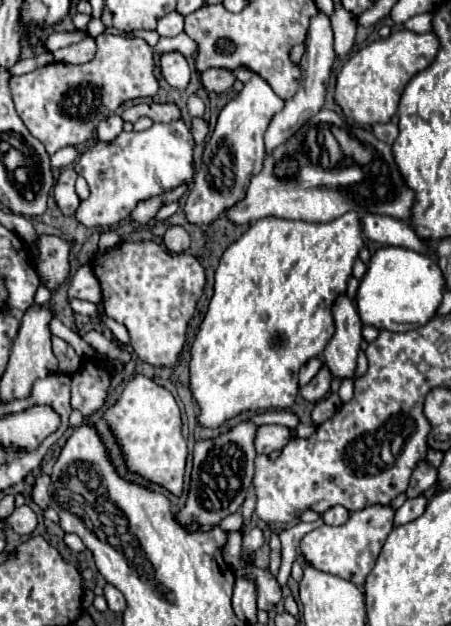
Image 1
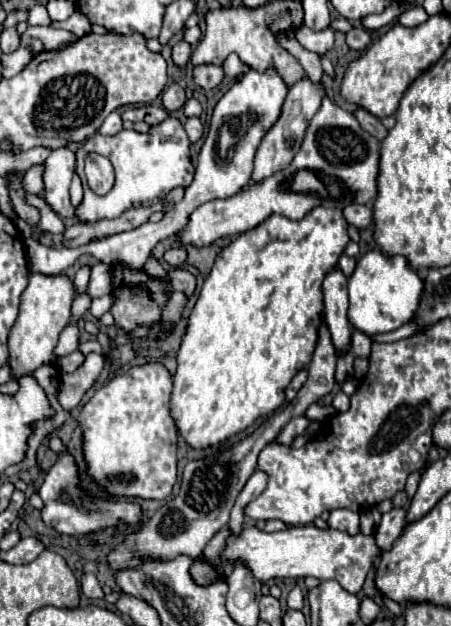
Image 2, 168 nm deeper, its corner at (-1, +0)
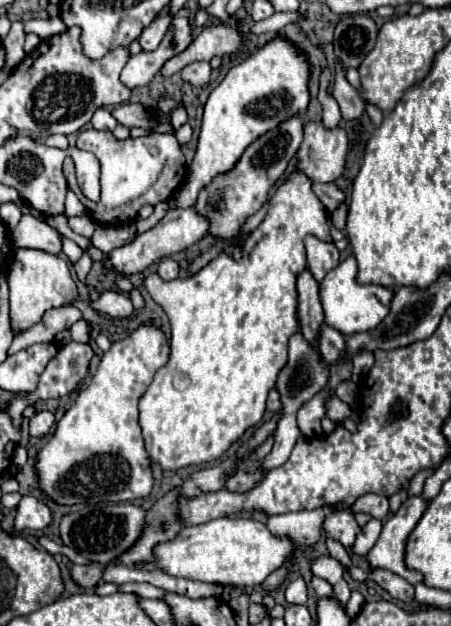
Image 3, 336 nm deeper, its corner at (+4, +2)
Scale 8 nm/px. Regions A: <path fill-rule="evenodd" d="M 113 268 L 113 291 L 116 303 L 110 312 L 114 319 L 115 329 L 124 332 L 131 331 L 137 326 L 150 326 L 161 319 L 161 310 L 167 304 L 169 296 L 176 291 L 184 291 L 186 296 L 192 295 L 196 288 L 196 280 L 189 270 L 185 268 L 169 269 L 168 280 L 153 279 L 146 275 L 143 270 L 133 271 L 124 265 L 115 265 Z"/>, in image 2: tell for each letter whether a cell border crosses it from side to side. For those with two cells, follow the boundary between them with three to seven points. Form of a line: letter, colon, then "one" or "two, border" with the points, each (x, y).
A: one

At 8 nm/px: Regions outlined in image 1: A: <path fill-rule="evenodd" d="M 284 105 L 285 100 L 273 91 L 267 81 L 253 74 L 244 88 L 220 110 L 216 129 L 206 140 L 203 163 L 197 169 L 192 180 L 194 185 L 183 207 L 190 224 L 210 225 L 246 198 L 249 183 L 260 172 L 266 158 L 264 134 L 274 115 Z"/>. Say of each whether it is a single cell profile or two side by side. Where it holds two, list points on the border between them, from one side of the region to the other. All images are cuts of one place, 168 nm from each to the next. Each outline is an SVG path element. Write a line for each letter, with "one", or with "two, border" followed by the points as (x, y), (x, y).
A: one

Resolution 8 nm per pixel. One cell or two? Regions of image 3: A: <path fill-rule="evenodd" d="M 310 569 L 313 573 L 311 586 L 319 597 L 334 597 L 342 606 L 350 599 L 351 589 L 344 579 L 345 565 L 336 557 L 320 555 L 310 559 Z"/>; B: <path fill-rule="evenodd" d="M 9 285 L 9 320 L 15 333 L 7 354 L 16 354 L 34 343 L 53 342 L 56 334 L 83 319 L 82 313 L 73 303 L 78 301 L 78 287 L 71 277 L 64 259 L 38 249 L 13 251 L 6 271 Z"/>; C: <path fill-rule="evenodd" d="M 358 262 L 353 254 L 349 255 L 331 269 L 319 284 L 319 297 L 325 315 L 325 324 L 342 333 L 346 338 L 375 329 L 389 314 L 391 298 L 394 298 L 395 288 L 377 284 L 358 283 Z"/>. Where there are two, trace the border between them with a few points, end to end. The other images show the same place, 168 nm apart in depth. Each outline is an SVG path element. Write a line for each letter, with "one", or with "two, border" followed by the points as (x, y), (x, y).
A: two, border (314, 576), (323, 578), (330, 585), (334, 596)
B: two, border (72, 304), (64, 304), (57, 308), (49, 309), (38, 322), (27, 330), (15, 334)
C: one

